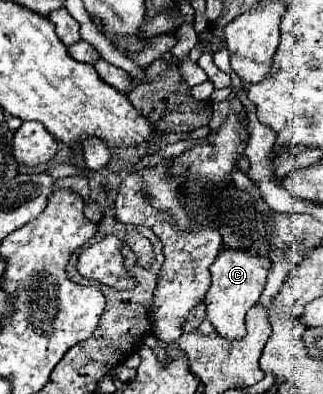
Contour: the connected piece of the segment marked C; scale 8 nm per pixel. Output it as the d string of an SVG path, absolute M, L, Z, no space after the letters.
M222 249L218 257L214 259L210 273L212 273L212 287L206 293L206 317L212 321L214 329L228 339L240 339L246 335L244 329L244 315L246 311L258 303L264 285L266 285L266 275L270 269L270 259L256 255L252 251L244 249Z

